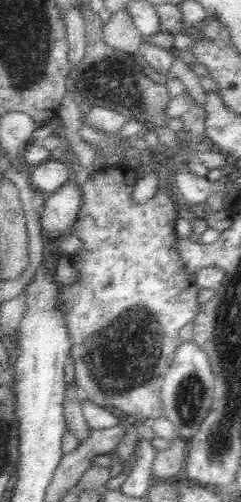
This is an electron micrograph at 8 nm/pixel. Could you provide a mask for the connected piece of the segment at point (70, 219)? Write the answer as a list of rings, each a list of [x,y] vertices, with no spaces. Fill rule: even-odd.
[[[69,178],[57,191],[45,197],[39,219],[43,241],[59,247],[69,234],[74,234],[74,221],[81,204],[82,191],[75,180]]]

